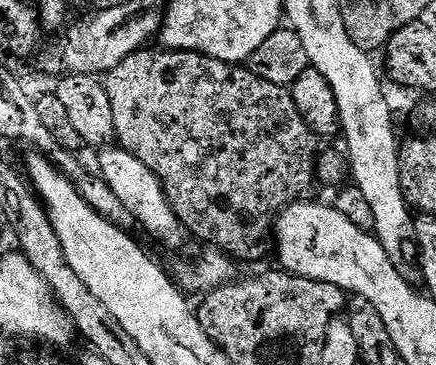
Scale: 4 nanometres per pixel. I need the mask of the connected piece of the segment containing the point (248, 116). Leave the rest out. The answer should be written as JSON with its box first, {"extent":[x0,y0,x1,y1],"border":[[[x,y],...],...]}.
{"extent":[106,50,321,264],"border":[[[152,50],[136,51],[130,57],[126,57],[126,61],[122,61],[122,65],[109,71],[106,76],[119,146],[142,161],[160,178],[174,213],[184,223],[184,226],[190,229],[193,236],[197,235],[201,239],[201,244],[223,251],[224,254],[232,256],[233,260],[239,261],[241,264],[243,264],[242,262],[256,263],[259,259],[266,258],[267,255],[270,255],[269,239],[273,234],[274,224],[280,212],[292,206],[293,203],[307,200],[311,196],[308,194],[311,193],[312,186],[317,186],[316,165],[318,152],[321,150],[321,140],[312,132],[310,125],[306,125],[306,121],[302,121],[302,113],[298,113],[298,105],[294,105],[289,88],[279,87],[270,81],[262,81],[262,77],[258,77],[254,72],[248,70],[247,66],[223,63],[197,51]]]}

